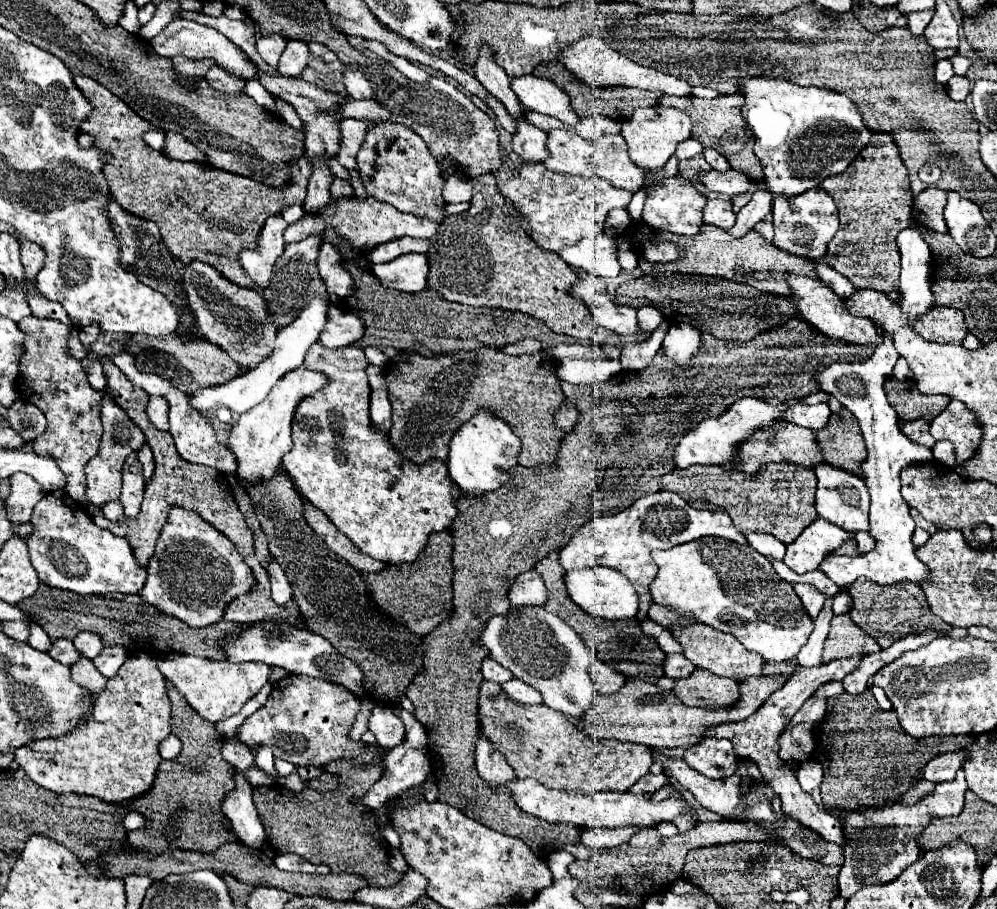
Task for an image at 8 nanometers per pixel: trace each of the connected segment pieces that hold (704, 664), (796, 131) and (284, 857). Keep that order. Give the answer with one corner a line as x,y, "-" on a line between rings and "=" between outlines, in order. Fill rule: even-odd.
693,624
691,628
677,628
677,630
673,630
673,636
683,646
685,658
689,658
693,664
697,664
697,668
709,670
711,674
717,674
723,678
733,678
733,680
741,682
749,676
761,676
763,674
761,670
767,664
767,660
763,656
759,656
757,652
751,652
743,644
739,644
735,640
735,636
719,632
705,624
=
745,76
739,80
741,94
745,96
745,106
741,108
749,130
755,136
755,154
763,166
765,186
771,194
791,198
819,186
827,176
841,174
857,158
857,154
869,144
871,130
863,124
857,106
845,96
825,88
799,86
789,80
769,78
769,76
=
279,854
275,858
275,866
283,872
305,872
305,874
329,874
331,872
327,866
323,864
315,866
297,854

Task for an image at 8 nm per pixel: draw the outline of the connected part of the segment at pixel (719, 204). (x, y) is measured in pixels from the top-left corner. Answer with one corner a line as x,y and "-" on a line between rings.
707,200
705,206
705,224
717,228
731,228
735,224
735,212
731,200

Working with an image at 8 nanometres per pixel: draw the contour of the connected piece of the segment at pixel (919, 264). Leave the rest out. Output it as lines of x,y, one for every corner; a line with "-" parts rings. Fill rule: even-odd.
905,228
897,236
897,246
901,254
901,300
899,306
915,324
917,316
925,314
933,306
931,292
931,250
917,228

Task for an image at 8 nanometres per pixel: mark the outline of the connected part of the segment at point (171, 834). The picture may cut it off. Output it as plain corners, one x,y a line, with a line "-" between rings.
169,680
167,692
173,704
171,732
181,740
183,750
175,760
163,760
157,770
153,788
125,806
127,812
141,812
147,818
147,824
129,832
127,840
129,846
145,848
149,852
163,852
165,848
215,852
221,844
237,840
229,818
221,810
225,796
235,790
235,770
221,756
225,736
217,732
213,722
201,718
193,710

